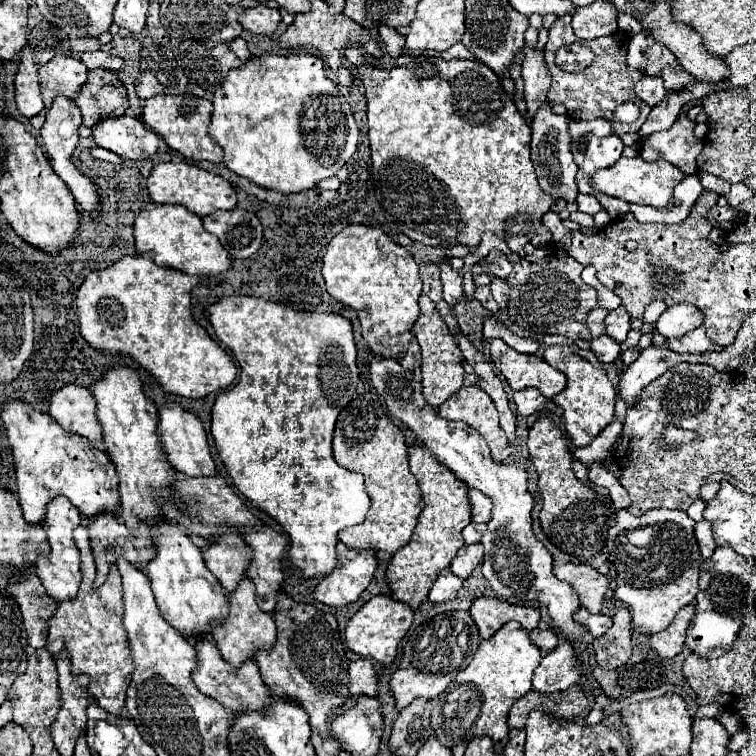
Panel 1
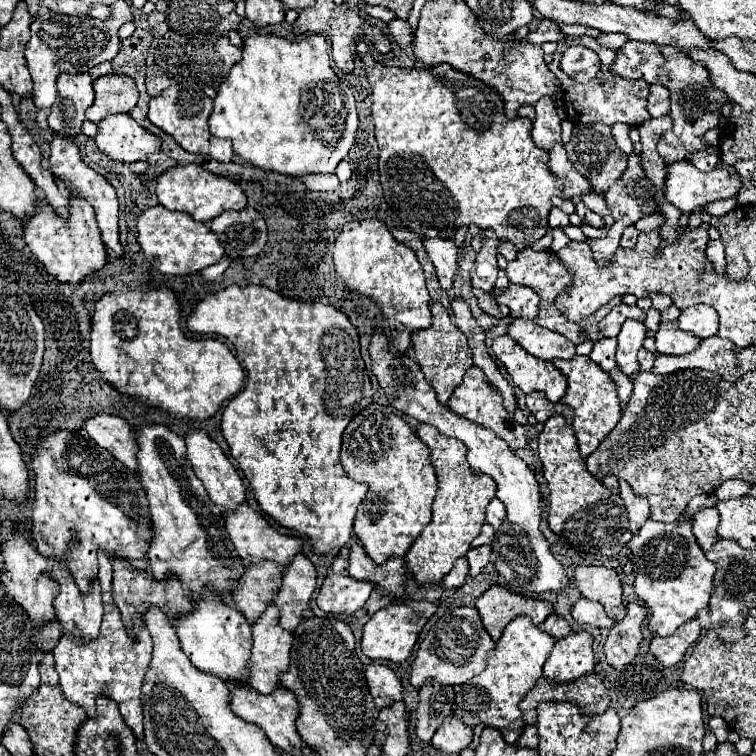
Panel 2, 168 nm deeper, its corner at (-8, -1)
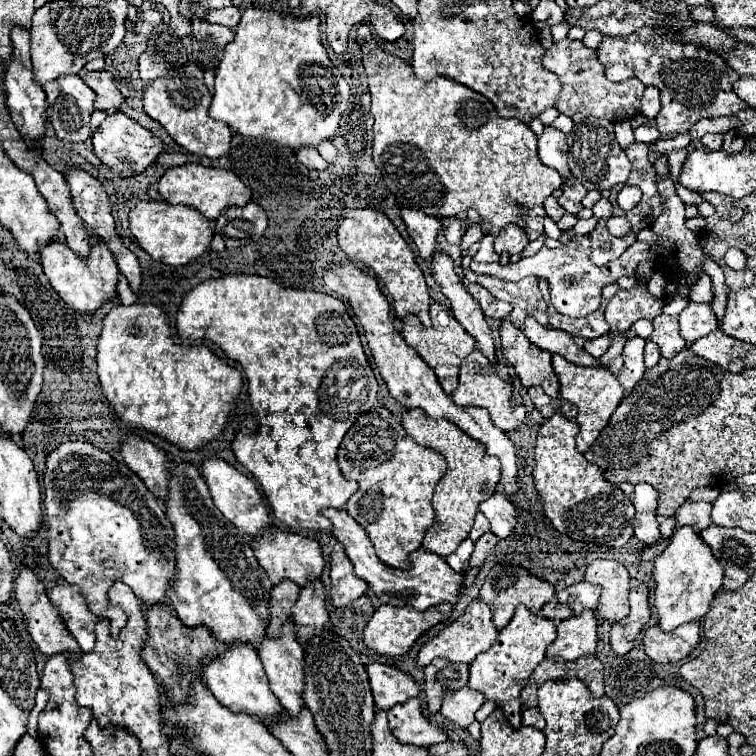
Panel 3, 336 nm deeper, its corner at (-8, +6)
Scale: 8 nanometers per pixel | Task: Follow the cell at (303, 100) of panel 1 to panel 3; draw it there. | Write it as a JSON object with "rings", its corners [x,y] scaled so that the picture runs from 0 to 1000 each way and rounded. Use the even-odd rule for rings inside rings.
{"rings":[[[333,8],[320,16],[310,56],[299,61],[286,95],[286,116],[275,153],[280,153],[280,159],[299,161],[307,175],[315,175],[323,183],[357,185],[370,196],[392,201],[399,196],[421,196],[421,190],[439,185],[460,138],[463,114],[426,61],[421,21],[392,24],[385,17]]]}

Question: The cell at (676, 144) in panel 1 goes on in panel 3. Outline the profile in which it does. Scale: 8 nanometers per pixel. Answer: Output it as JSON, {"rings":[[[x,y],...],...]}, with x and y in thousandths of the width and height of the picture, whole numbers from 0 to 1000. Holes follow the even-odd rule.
{"rings":[[[847,37],[831,48],[799,50],[791,61],[791,79],[810,108],[841,101],[854,114],[868,114],[873,119],[876,146],[873,153],[868,153],[868,169],[873,177],[907,177],[929,156],[974,151],[987,143],[987,138],[968,119],[968,111],[979,101],[963,90],[952,74],[931,63],[921,63],[918,58],[889,58],[868,48],[862,37]]]}

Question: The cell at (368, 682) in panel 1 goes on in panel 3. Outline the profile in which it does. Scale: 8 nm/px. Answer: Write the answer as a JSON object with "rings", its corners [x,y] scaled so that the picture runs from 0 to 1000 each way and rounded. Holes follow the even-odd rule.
{"rings":[[[495,876],[484,886],[489,894],[495,931],[500,939],[513,939],[521,931],[529,931],[529,929],[537,929],[540,923],[553,921],[550,902],[540,892],[529,889],[526,884]]]}

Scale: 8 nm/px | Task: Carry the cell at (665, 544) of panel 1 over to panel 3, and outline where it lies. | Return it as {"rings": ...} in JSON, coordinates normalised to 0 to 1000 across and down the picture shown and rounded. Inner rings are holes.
{"rings":[[[892,698],[892,706],[884,714],[884,722],[862,741],[862,767],[868,772],[865,802],[870,807],[870,828],[878,836],[892,833],[905,823],[926,820],[952,780],[958,757],[952,754],[950,741],[931,714],[913,698]]]}

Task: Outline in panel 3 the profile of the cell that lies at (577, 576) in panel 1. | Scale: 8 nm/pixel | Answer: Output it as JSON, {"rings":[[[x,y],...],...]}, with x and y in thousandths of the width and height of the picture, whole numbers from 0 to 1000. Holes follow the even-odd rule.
{"rings":[[[786,741],[778,746],[772,767],[796,778],[791,812],[807,823],[820,823],[831,815],[833,759],[815,741]]]}

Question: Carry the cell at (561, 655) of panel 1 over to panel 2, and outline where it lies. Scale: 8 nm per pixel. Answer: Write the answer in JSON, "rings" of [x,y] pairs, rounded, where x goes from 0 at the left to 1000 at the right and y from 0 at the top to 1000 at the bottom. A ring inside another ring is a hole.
{"rings":[[[762,835],[746,845],[735,845],[728,869],[720,877],[720,896],[749,903],[786,888],[786,843],[778,835]]]}

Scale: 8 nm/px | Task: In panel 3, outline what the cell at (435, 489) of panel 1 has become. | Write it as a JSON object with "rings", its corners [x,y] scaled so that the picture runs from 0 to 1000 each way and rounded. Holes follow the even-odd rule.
{"rings":[[[545,540],[534,545],[532,563],[553,587],[569,590],[590,606],[593,619],[585,635],[577,640],[577,651],[574,651],[574,693],[566,698],[558,717],[561,728],[590,738],[608,722],[611,714],[619,712],[635,664],[646,661],[646,656],[656,651],[656,643],[661,638],[661,611],[656,606],[643,603],[640,590],[624,582],[603,561],[593,556],[571,556],[561,550],[556,540]]]}

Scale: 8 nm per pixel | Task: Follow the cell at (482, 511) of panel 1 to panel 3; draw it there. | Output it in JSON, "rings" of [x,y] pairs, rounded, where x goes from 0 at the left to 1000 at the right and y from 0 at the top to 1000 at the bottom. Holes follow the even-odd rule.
{"rings":[[[653,651],[646,661],[640,661],[635,667],[635,677],[646,685],[651,704],[659,712],[669,712],[677,706],[683,696],[683,672],[664,651]]]}

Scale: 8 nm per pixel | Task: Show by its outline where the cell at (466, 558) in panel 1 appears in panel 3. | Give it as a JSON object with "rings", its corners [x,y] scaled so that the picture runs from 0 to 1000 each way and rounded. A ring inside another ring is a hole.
{"rings":[[[643,704],[643,706],[630,717],[627,730],[624,730],[619,746],[622,746],[622,749],[630,749],[630,751],[638,749],[638,743],[640,743],[643,735],[651,730],[651,725],[656,722],[656,717],[659,717],[659,712],[656,712],[651,704]]]}

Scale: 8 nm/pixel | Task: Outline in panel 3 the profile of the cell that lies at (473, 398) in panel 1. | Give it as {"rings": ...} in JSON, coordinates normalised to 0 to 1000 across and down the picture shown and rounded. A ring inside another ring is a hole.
{"rings":[[[627,463],[622,471],[616,471],[608,481],[608,505],[606,513],[598,519],[598,529],[606,537],[635,537],[643,540],[653,563],[659,563],[667,571],[677,571],[683,569],[693,553],[696,553],[696,542],[690,534],[683,534],[677,526],[677,511],[667,503],[659,500],[656,489],[646,481],[643,471],[635,463]]]}

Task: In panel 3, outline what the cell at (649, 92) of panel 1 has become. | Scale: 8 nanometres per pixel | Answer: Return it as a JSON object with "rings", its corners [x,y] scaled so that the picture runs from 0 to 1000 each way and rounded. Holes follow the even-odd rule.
{"rings":[[[857,114],[857,116],[852,119],[847,148],[849,148],[852,153],[857,153],[857,156],[868,156],[868,151],[873,148],[873,124],[870,124],[870,116]]]}

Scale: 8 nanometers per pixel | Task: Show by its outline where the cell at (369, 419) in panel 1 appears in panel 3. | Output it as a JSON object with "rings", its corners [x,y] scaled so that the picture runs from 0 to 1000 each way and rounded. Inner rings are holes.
{"rings":[[[497,537],[479,548],[471,561],[458,571],[450,593],[447,593],[447,614],[458,632],[471,635],[476,640],[474,651],[460,661],[458,677],[487,704],[500,738],[519,749],[519,751],[542,751],[540,733],[553,728],[563,701],[574,693],[574,675],[571,675],[571,653],[577,638],[585,632],[590,622],[590,608],[577,595],[550,587],[532,561],[521,553],[521,548],[508,540]]]}

